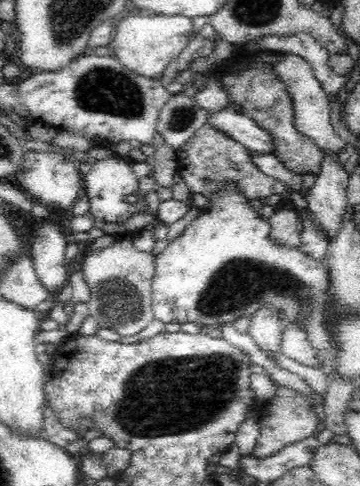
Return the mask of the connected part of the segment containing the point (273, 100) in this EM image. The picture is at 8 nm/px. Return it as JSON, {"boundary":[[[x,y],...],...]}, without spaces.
{"boundary":[[[257,53],[248,55],[248,58],[247,62],[237,62],[235,57],[227,57],[211,70],[211,75],[205,72],[193,73],[188,85],[189,91],[201,91],[209,82],[215,80],[219,88],[223,88],[229,96],[227,108],[241,112],[253,119],[259,128],[267,130],[273,142],[273,155],[279,163],[301,178],[306,174],[316,176],[320,172],[325,152],[314,141],[301,135],[295,127],[292,97],[286,90],[287,86],[276,75],[272,58]]]}

